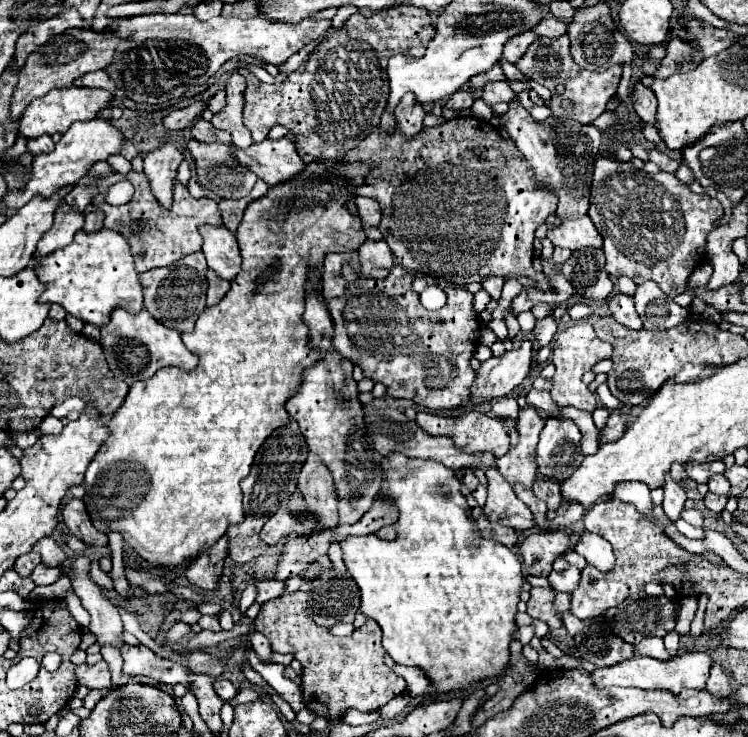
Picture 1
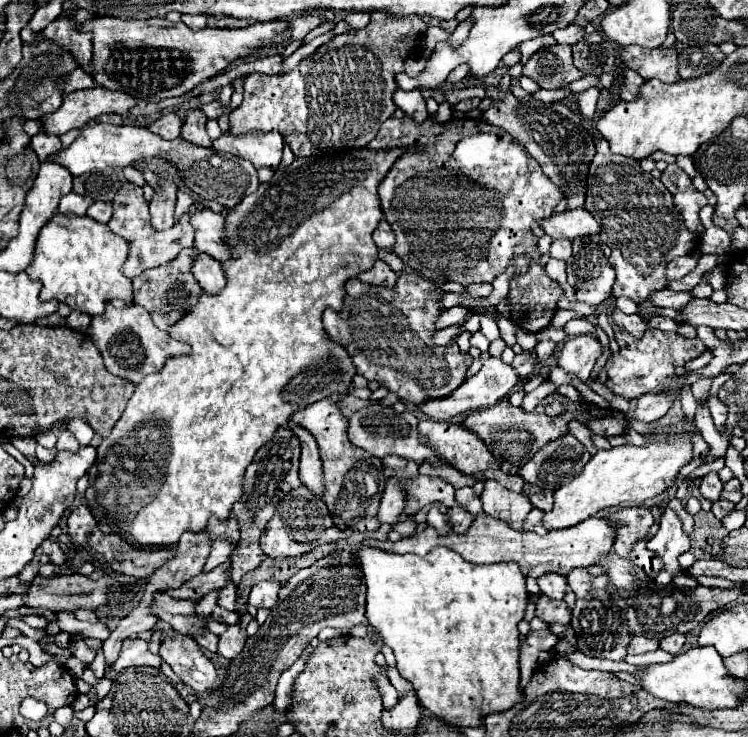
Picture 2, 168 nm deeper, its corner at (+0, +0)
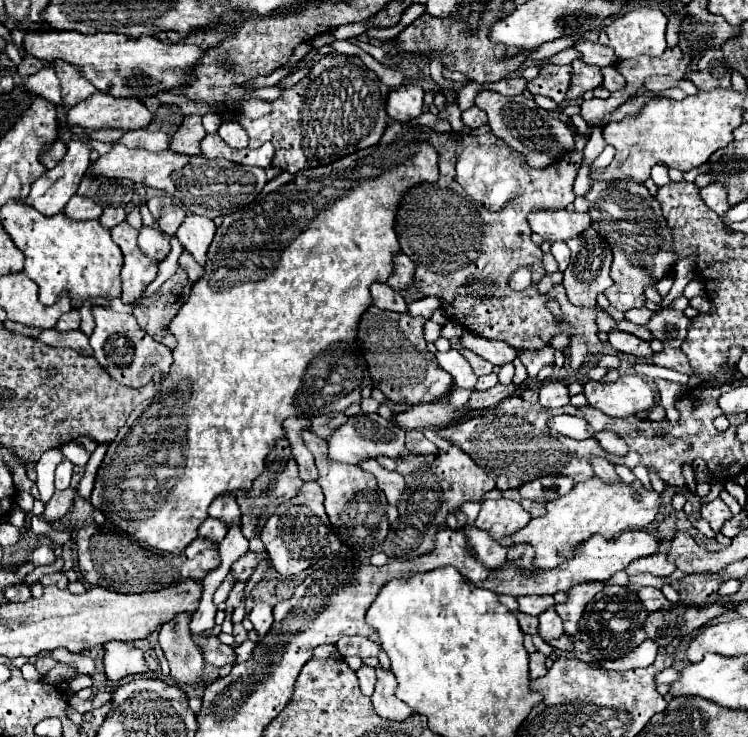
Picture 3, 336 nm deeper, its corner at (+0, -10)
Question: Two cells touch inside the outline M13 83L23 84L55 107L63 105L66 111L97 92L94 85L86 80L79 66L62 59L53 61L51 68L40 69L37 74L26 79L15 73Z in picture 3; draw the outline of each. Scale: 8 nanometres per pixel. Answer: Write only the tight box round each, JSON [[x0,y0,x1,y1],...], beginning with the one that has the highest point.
[[51,59,97,111],[13,67,65,107]]

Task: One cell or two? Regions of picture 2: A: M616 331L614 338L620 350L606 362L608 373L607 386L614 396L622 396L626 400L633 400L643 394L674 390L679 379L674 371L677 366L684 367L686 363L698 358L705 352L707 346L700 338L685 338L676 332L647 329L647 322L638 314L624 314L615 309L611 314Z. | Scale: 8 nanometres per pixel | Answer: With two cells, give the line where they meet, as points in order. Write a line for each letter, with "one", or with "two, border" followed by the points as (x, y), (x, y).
A: two, border (647, 329), (641, 337), (635, 337), (625, 330), (616, 330)

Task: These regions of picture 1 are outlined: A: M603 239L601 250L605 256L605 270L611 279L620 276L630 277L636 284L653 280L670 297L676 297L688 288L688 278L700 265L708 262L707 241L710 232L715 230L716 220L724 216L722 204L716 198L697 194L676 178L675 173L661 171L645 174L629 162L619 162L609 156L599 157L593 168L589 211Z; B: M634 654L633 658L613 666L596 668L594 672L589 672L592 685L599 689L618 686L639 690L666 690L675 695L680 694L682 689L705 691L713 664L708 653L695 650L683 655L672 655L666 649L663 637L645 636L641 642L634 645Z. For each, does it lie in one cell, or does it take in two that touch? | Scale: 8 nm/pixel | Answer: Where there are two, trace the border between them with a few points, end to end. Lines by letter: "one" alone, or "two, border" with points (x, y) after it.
A: one
B: two, border (635, 656), (648, 656), (662, 660), (675, 656)

